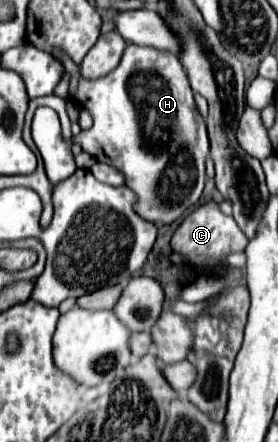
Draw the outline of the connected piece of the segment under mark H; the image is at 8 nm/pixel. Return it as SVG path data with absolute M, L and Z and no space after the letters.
M131 43L127 45L123 61L113 69L113 73L91 81L79 79L75 101L81 103L81 107L89 109L89 113L93 115L93 127L89 131L81 131L75 141L97 161L109 163L111 167L125 173L127 187L137 195L135 211L143 219L153 221L155 225L169 225L199 201L205 183L205 157L209 151L207 127L195 107L189 81L185 83L185 69L175 55L167 51L157 51L153 47L137 47Z

